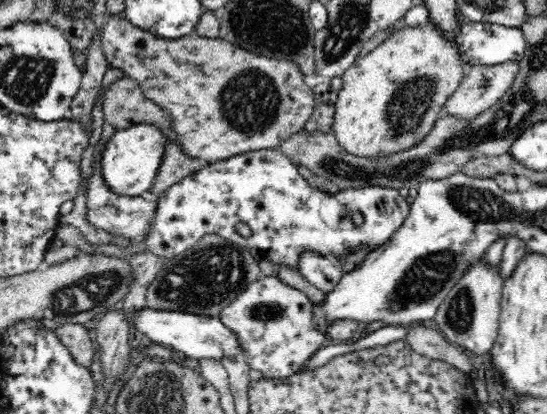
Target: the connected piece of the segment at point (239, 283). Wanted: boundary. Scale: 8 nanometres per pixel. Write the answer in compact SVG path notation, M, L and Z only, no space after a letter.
M205 235L195 246L189 247L185 252L164 263L156 277L146 286L146 306L153 310L190 312L199 316L218 317L223 308L231 304L248 284L259 280L259 271L258 261L251 255L249 249L222 236Z

